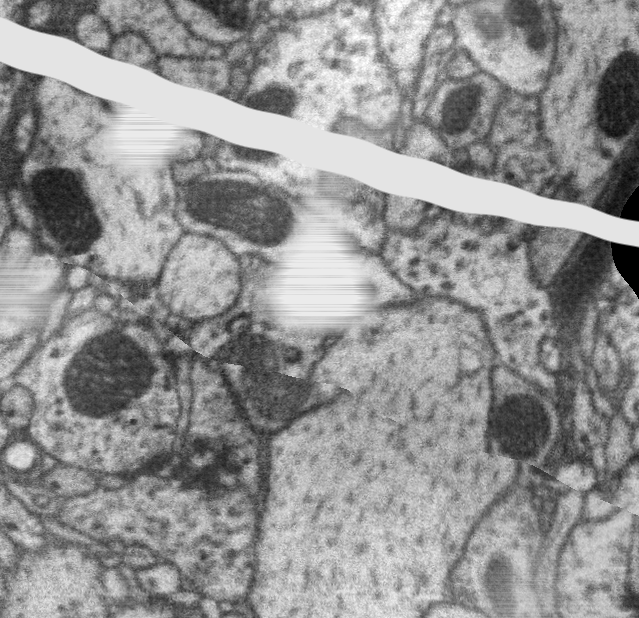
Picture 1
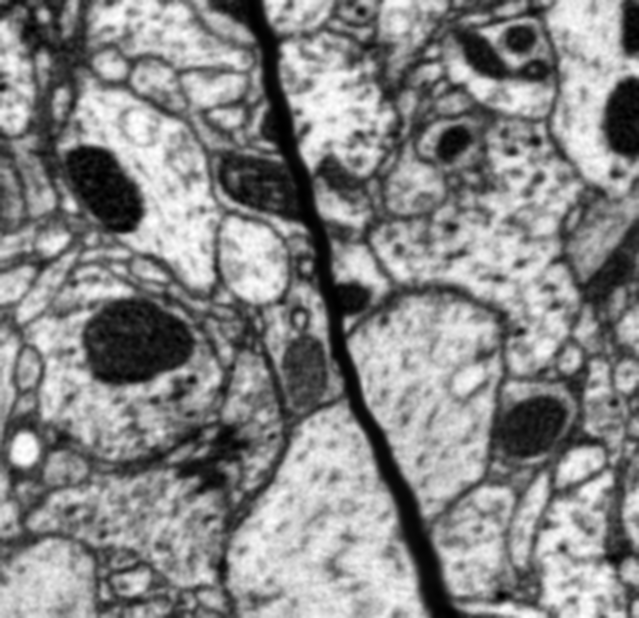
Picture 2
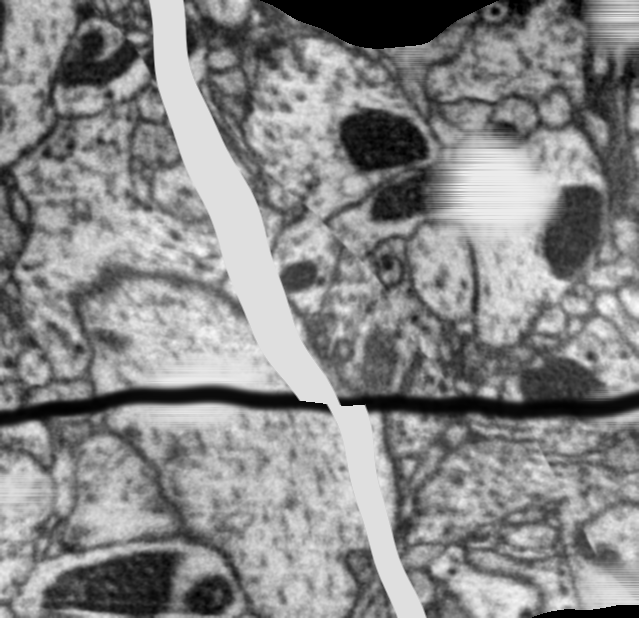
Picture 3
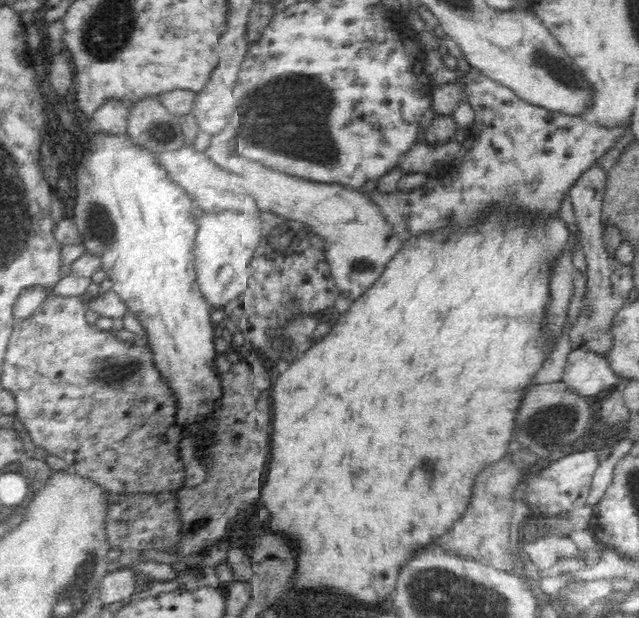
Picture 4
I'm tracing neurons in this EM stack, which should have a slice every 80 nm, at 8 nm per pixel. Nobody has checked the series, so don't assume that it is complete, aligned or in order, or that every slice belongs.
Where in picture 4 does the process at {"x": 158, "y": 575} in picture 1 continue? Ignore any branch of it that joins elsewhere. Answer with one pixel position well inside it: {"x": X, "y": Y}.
{"x": 119, "y": 585}

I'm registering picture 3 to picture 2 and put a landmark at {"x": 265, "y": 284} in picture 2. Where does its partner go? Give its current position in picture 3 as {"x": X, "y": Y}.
{"x": 435, "y": 294}

